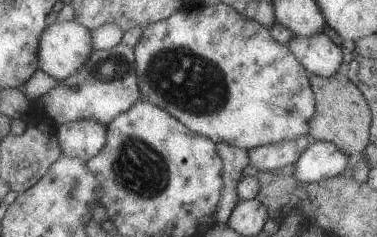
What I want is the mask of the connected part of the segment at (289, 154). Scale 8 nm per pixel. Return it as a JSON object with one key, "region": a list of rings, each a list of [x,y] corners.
{"region":[[[299,136],[297,140],[287,142],[276,142],[258,146],[249,151],[251,166],[259,172],[279,170],[295,164],[307,150],[309,136]]]}

